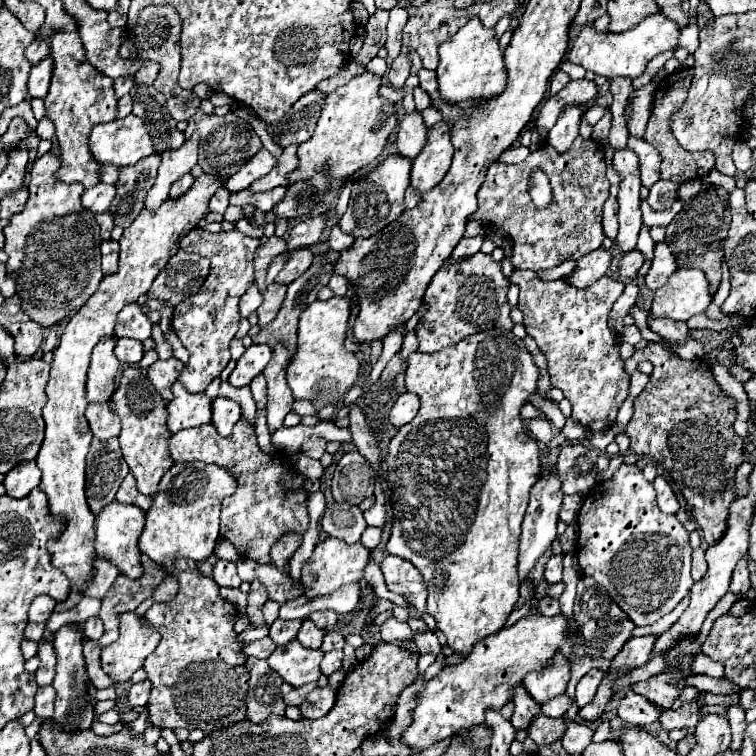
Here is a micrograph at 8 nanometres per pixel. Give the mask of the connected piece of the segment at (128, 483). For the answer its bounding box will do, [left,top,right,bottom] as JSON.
[116,474,152,510]

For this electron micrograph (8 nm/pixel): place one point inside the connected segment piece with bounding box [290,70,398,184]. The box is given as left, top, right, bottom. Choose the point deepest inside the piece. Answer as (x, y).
(355, 124)

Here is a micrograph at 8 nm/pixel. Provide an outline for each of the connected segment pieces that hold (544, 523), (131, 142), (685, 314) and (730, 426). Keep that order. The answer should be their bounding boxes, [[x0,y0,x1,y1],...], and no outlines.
[[518,468,564,580],[90,114,156,168],[652,270,712,320],[626,344,744,546]]

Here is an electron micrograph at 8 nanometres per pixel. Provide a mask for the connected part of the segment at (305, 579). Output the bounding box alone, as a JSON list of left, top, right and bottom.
[302,538,370,598]

